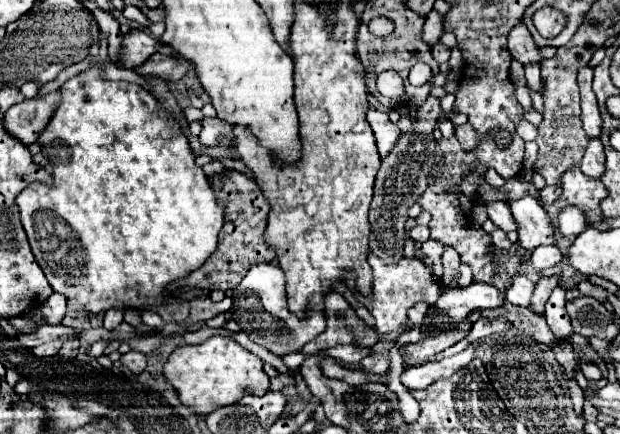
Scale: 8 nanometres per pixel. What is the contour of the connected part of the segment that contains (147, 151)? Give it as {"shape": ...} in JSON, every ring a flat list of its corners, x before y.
{"shape":[[90,67,88,71,68,79,62,89,62,101,50,119,48,127,42,131,38,137,38,143,42,145,42,151,46,157,62,157,62,173,54,173,54,187,48,187,44,183,32,183,28,185,18,197,16,203,20,207,20,219,24,225,24,231,28,235,32,253,42,267,50,287,54,293,60,293,68,299,68,307,72,311,86,311,86,313,104,313,112,307,120,309,148,309,152,305,162,305,166,297,166,287,178,279,184,279,190,271,196,271,202,267,202,263,214,253,216,243,218,243,218,233,224,225,224,207,218,205,214,189,206,173,196,167,190,145,186,135,180,131,178,121,168,113,160,101,150,93,144,91,136,83,126,83,126,81,106,81,100,77,102,69]]}

